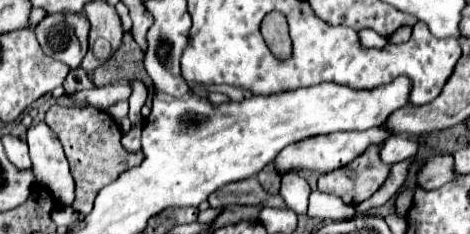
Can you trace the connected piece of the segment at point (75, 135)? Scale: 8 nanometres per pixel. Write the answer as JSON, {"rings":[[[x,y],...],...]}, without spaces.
{"rings":[[[52,105],[44,121],[64,143],[64,153],[75,181],[75,199],[72,207],[78,213],[87,215],[92,209],[98,191],[104,185],[112,183],[118,177],[118,173],[130,169],[132,165],[138,165],[144,159],[142,153],[124,151],[124,147],[120,145],[122,131],[106,111],[94,109],[90,105],[74,107],[74,109]]]}

